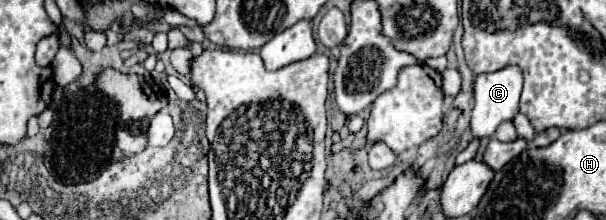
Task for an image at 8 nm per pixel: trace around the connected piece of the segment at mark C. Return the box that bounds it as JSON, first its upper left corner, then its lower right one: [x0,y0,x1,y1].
[471,67,523,137]

